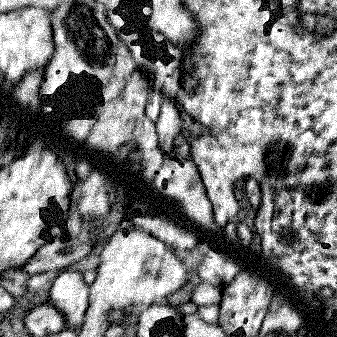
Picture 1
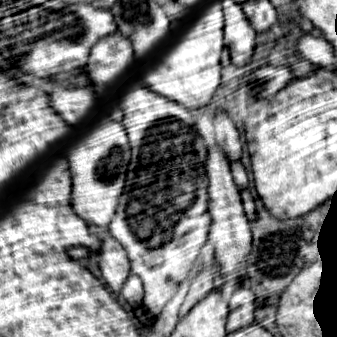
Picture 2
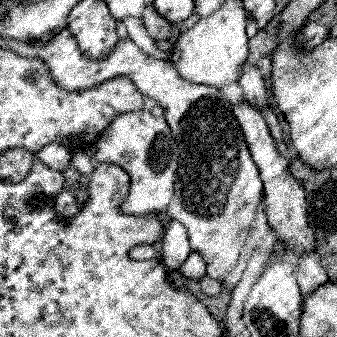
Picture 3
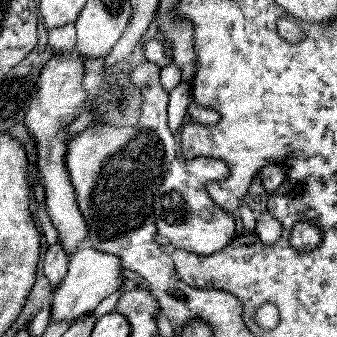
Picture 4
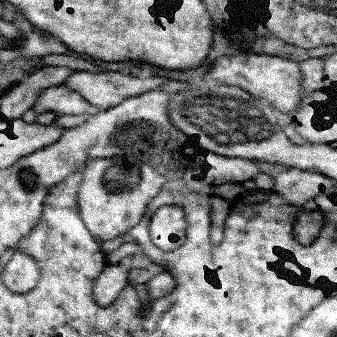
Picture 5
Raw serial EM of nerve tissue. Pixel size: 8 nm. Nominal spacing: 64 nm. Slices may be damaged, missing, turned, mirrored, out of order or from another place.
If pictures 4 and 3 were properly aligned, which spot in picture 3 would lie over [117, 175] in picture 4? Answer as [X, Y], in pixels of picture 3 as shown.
[217, 164]

